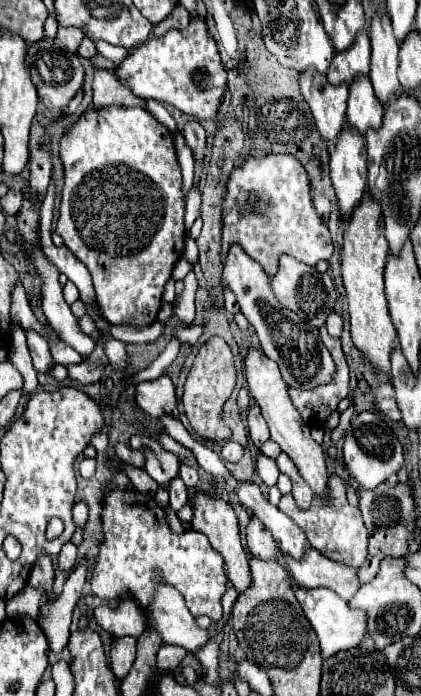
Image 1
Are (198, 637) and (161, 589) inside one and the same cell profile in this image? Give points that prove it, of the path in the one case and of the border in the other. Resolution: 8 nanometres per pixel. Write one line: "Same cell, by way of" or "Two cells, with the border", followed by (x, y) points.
Same cell, by way of (184, 630)

